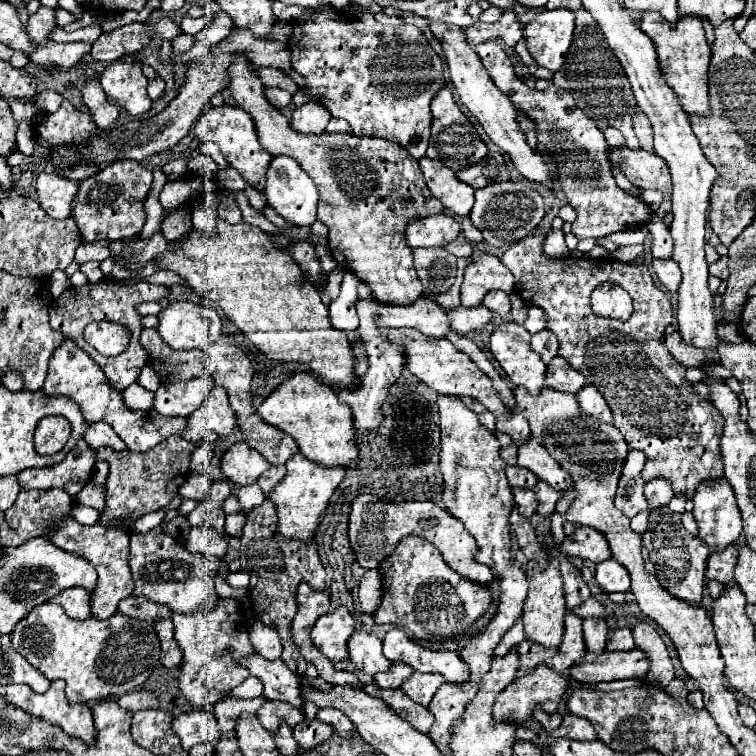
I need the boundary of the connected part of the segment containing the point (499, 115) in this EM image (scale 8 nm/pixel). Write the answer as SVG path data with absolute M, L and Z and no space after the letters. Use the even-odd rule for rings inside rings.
M432 21L430 31L432 35L442 43L442 51L446 55L448 61L448 69L450 69L450 81L454 83L460 101L468 107L468 111L482 123L484 131L488 133L488 137L500 147L502 153L508 153L512 163L516 165L516 169L530 181L538 181L546 187L550 187L550 173L548 167L542 161L542 155L538 151L532 151L526 145L524 135L520 133L520 129L516 127L516 107L512 105L512 101L508 97L504 97L504 93L500 93L500 89L496 89L496 85L492 83L492 79L488 77L488 71L484 69L480 57L474 51L474 45L466 39L466 33L462 27L446 24L441 21Z

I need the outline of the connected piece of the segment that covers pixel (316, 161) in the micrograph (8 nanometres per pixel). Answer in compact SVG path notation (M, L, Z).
M234 55L232 63L228 65L228 75L230 75L228 89L232 91L236 105L252 115L260 145L270 155L288 155L294 161L298 161L304 167L304 171L312 177L312 181L316 183L318 193L320 193L318 221L322 221L328 227L328 247L338 267L356 273L360 281L368 283L372 289L372 297L376 301L386 303L386 305L412 305L422 295L424 289L412 265L412 249L404 241L406 223L412 217L426 217L426 215L444 211L442 203L436 201L432 193L428 193L418 161L410 153L406 153L404 147L392 141L376 139L376 137L354 137L354 135L326 133L326 131L320 135L300 135L290 127L282 111L272 107L266 101L264 85L248 57Z

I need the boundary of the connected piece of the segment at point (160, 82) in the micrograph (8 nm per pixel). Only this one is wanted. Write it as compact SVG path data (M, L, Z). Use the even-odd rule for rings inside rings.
M154 77L154 79L148 79L148 97L150 99L158 99L162 93L164 93L164 79L162 77Z

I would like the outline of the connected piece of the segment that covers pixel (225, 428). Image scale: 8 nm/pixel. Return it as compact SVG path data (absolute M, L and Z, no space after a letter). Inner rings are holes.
M212 387L206 401L188 417L188 429L184 439L190 441L214 441L218 437L228 435L236 425L236 415L230 409L226 389Z

